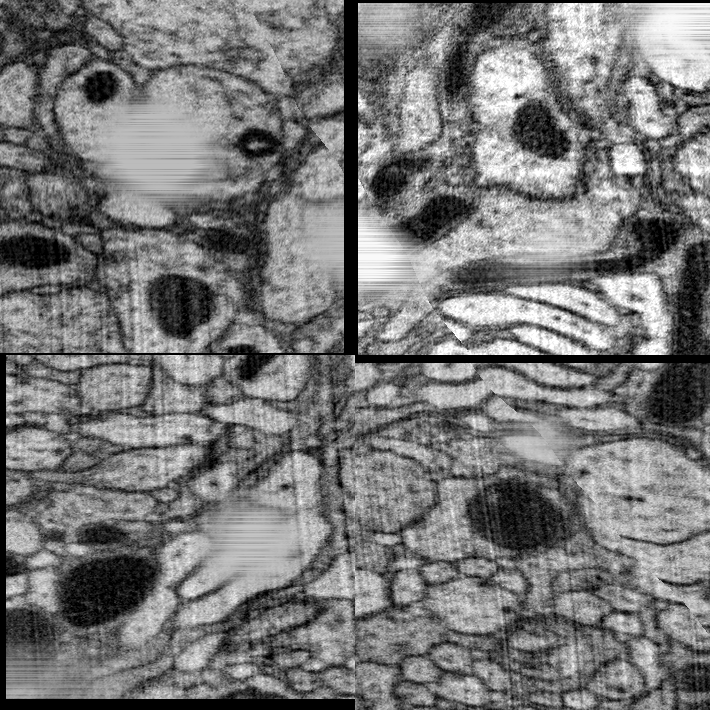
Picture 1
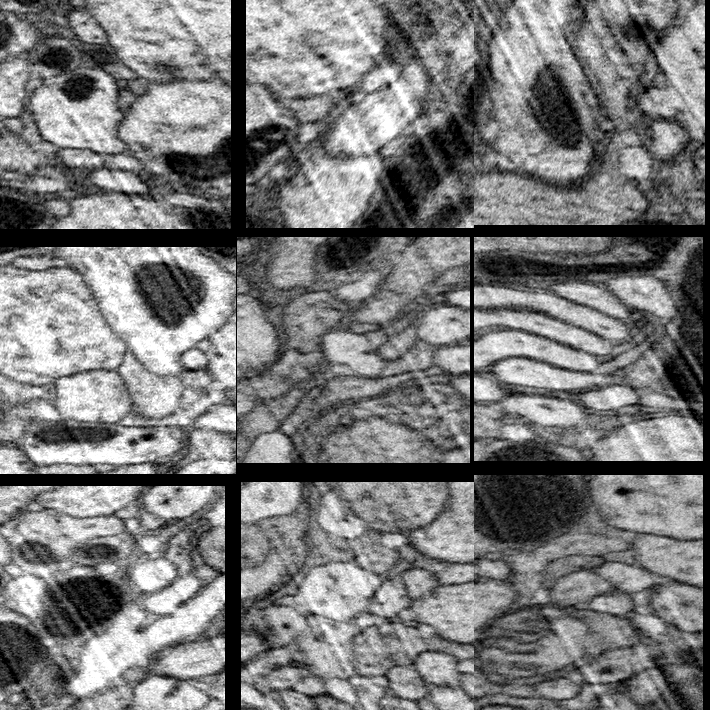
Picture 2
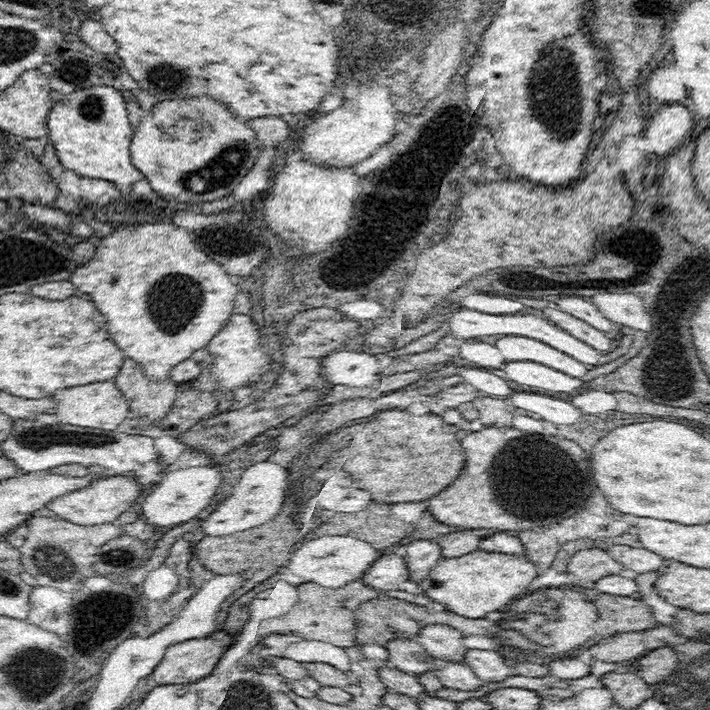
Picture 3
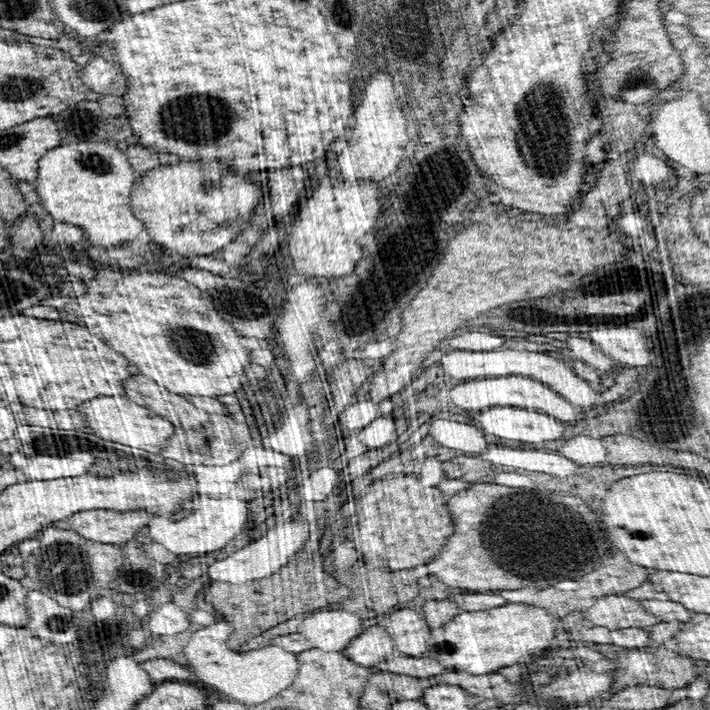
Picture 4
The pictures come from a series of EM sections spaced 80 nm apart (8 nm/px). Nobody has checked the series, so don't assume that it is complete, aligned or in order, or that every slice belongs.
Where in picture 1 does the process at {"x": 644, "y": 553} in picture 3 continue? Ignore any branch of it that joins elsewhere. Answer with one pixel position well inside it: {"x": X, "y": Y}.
{"x": 630, "y": 601}

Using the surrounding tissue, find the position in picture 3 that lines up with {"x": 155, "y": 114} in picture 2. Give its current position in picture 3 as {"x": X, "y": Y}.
{"x": 161, "y": 127}

